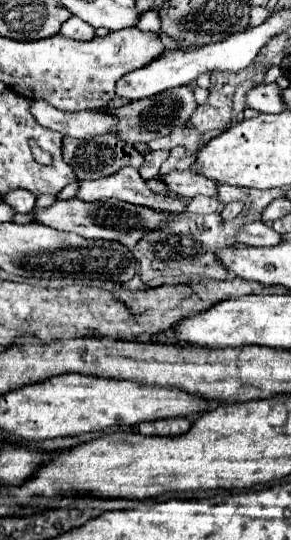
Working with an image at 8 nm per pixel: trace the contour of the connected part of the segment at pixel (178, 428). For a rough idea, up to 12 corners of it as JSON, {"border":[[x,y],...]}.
{"border":[[188,417],[146,421],[144,435],[180,435],[190,429]]}

